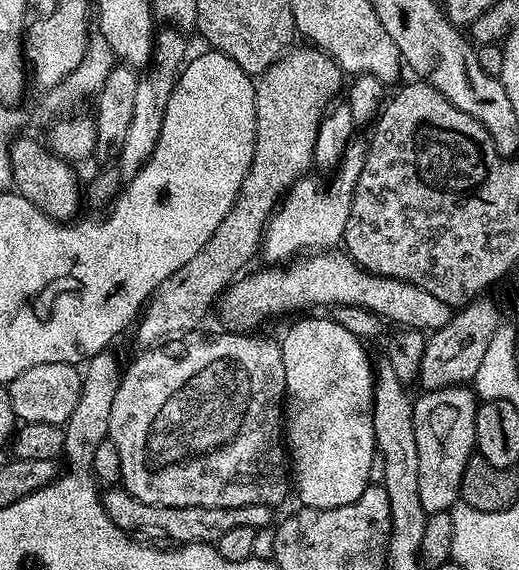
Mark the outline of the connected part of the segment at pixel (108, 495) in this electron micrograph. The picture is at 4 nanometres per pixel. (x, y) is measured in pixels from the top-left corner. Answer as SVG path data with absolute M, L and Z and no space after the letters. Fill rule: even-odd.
M109 486L104 489L101 504L105 513L115 522L117 528L130 534L141 534L137 532L162 532L170 536L170 541L178 545L186 544L213 544L223 534L236 528L251 528L254 530L265 530L274 523L274 509L268 504L252 504L242 508L200 508L199 506L187 506L186 508L160 508L154 504L139 502L124 487ZM273 520L273 521L272 521ZM269 523L271 523L269 525Z

